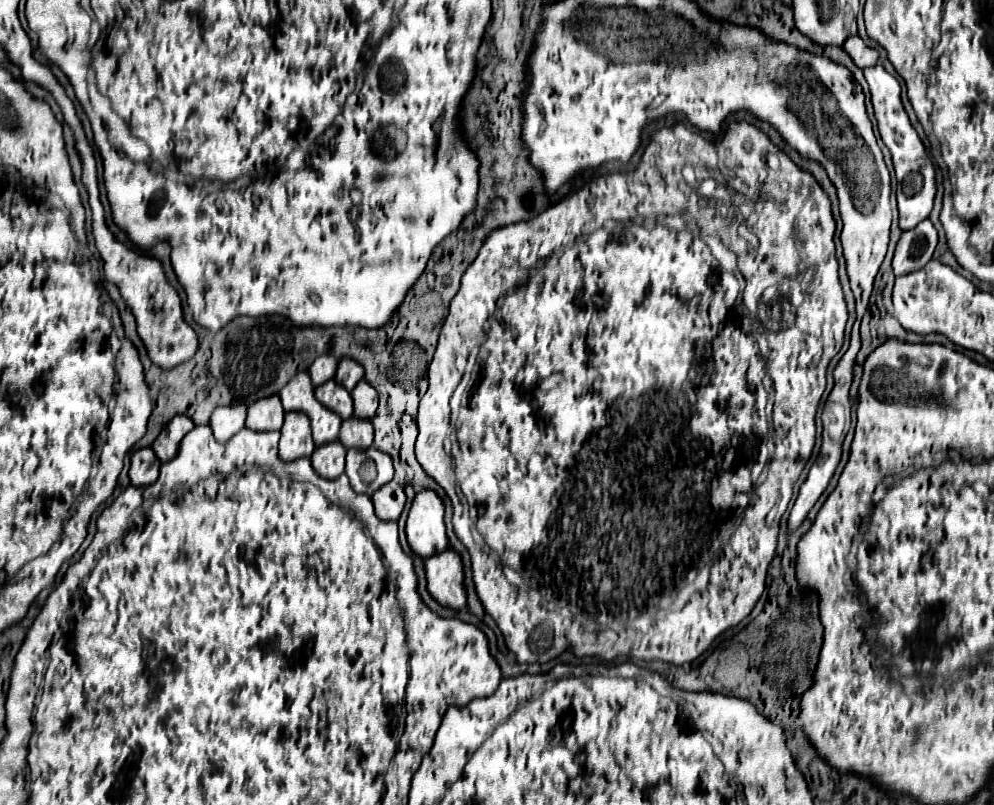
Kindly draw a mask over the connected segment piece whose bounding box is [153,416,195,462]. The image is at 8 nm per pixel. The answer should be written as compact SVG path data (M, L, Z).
M175 416L163 430L161 434L157 436L155 444L153 444L153 450L157 454L157 458L161 462L169 462L175 458L177 450L179 450L179 444L183 440L183 436L193 430L193 420L187 418L187 416Z

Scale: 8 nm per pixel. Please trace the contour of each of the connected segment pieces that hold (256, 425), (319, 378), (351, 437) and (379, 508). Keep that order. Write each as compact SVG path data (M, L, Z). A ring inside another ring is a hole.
M277 396L261 398L247 408L247 428L255 432L271 432L281 430L285 410Z
M325 354L325 356L319 356L311 368L309 368L309 374L311 374L311 380L315 386L331 380L335 376L335 368L337 368L337 358L331 356L331 354Z
M355 416L343 420L339 442L345 448L369 448L373 444L373 424L371 424L371 420L359 420Z
M393 480L387 486L379 488L379 492L375 492L371 496L371 500L373 500L373 506L375 506L375 514L381 520L397 520L403 512L403 506L405 506L405 492Z

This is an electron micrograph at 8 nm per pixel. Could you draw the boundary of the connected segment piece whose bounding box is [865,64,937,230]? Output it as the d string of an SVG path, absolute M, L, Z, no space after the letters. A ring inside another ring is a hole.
M881 64L875 68L865 68L865 80L871 90L871 102L875 110L875 118L879 124L879 134L883 144L889 148L893 156L893 166L895 166L895 176L897 176L897 202L899 202L899 226L901 230L911 230L925 218L929 218L933 210L933 200L937 194L935 188L935 166L929 160L929 154L911 126L911 120L901 104L901 86L899 82L885 72Z

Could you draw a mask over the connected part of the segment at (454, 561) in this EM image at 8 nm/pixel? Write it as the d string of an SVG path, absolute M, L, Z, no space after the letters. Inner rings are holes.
M445 550L425 560L429 594L447 608L461 610L467 604L463 586L463 564L457 552Z

